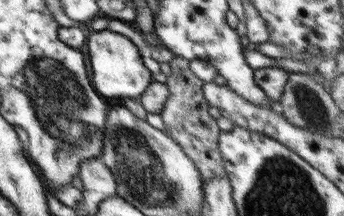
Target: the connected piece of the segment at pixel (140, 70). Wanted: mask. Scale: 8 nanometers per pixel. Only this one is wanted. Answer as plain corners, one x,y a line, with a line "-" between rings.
110,30
91,32
87,39
87,51
93,71
93,85
105,98
138,100
154,79
142,60
142,53
125,35

